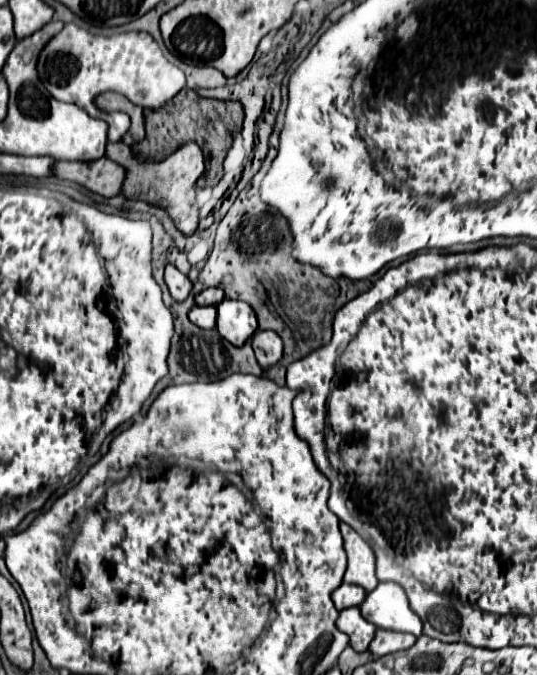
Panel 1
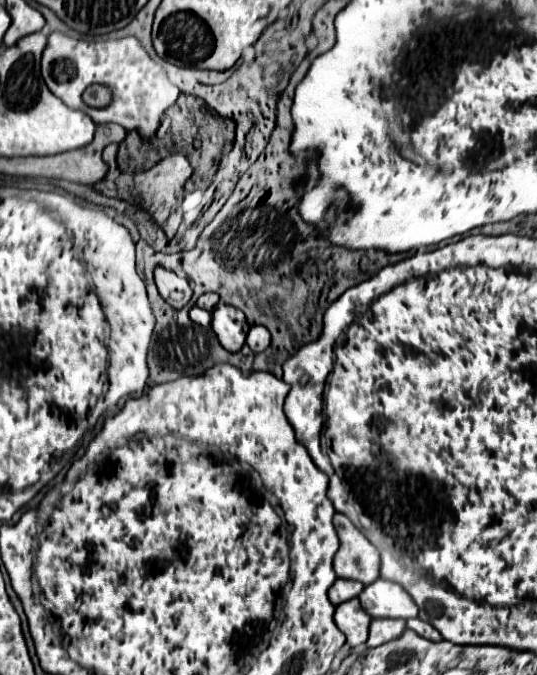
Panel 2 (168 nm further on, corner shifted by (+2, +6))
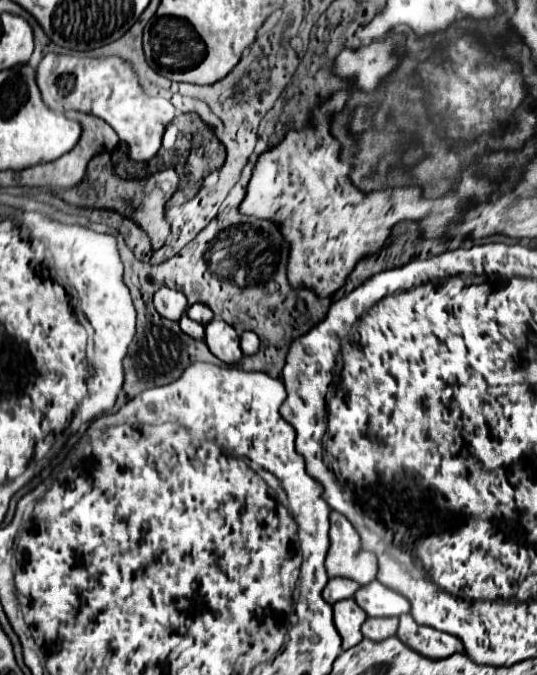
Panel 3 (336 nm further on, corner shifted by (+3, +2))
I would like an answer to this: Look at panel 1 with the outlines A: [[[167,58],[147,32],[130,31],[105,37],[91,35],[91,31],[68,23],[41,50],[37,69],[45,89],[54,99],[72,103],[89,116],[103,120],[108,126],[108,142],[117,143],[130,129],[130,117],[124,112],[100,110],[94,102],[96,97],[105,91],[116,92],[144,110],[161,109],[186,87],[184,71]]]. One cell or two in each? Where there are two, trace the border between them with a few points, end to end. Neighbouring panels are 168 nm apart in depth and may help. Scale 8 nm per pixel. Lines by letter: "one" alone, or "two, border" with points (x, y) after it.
A: one

